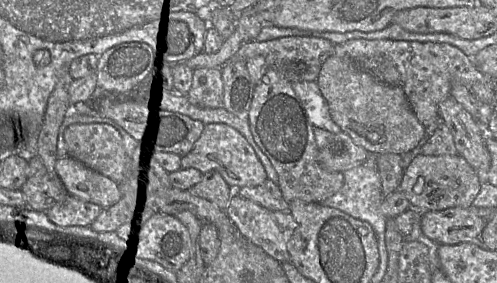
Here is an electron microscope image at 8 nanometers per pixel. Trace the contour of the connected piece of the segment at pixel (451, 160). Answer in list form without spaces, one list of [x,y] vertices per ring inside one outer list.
[[[418,154],[404,169],[399,190],[418,211],[440,211],[452,207],[470,207],[481,188],[481,179],[470,164],[459,154]]]

